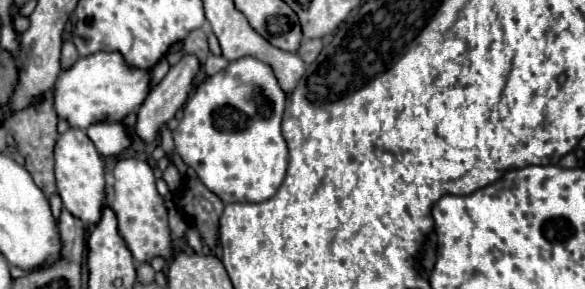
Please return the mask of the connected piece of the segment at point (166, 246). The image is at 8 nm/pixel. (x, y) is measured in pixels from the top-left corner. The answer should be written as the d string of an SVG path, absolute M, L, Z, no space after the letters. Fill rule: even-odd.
M124 158L118 160L114 168L114 200L110 208L118 220L118 232L126 242L126 248L132 252L134 262L152 262L152 258L172 258L174 246L170 238L168 226L168 210L164 206L162 196L156 190L156 178L148 162L138 158Z

